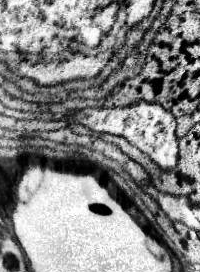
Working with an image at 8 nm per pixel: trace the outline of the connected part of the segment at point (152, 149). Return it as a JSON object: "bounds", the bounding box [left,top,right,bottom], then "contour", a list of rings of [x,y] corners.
{"bounds":[82,101,178,169],"contour":[[[138,101],[126,107],[88,107],[82,109],[82,125],[96,133],[110,133],[128,139],[134,147],[146,153],[162,169],[174,169],[178,163],[178,137],[176,137],[176,119],[162,105]]]}

